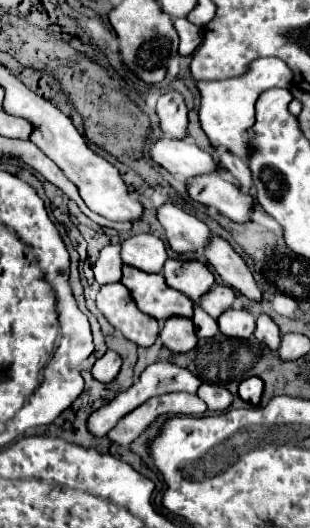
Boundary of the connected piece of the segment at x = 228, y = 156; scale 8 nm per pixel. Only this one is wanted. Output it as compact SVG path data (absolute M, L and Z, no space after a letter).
M225 151L225 153L221 153L221 165L233 173L233 177L241 183L243 189L251 189L251 171L249 171L247 161L233 157L233 153Z

